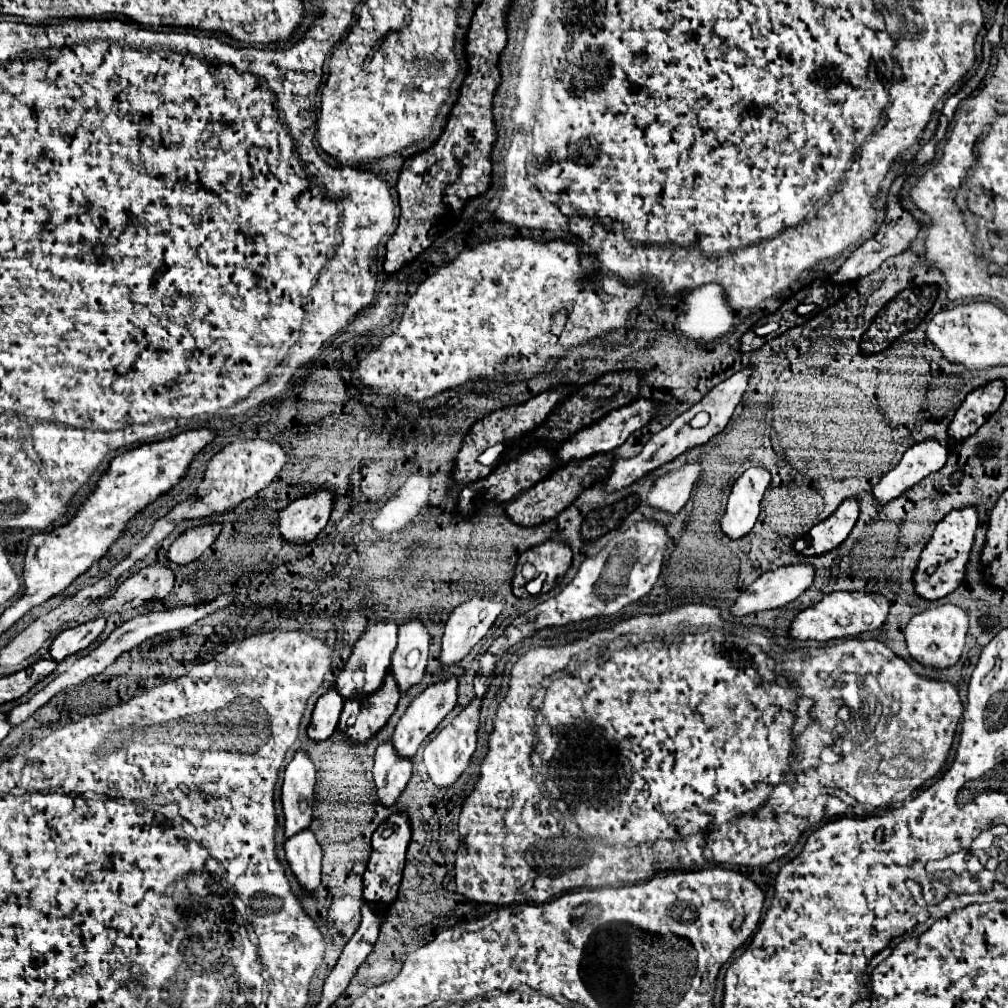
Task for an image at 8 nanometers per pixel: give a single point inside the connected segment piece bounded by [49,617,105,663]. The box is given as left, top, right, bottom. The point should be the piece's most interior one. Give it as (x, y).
(71, 641)

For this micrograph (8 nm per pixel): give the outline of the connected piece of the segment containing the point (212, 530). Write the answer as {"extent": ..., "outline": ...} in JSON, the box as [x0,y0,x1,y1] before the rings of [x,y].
{"extent":[167,523,221,565],"outline":[[[209,523],[209,525],[195,527],[191,531],[185,531],[183,535],[179,535],[173,541],[173,545],[167,553],[167,559],[177,565],[187,565],[187,563],[199,559],[203,555],[203,551],[213,545],[219,531],[221,531],[219,523]]]}

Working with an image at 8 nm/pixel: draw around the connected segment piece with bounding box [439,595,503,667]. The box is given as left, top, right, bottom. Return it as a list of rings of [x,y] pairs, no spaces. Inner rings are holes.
[[[473,597],[453,609],[443,635],[443,649],[441,649],[441,667],[451,667],[461,663],[465,655],[483,639],[487,637],[489,629],[493,627],[497,615],[503,611],[501,597]]]

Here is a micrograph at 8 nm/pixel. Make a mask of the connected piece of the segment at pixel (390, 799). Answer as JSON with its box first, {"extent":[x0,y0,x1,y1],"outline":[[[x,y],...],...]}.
{"extent":[373,741,411,807],"outline":[[[391,741],[381,743],[377,747],[375,765],[373,765],[373,781],[379,803],[385,807],[395,805],[409,779],[411,779],[411,761],[401,759],[395,753]]]}

